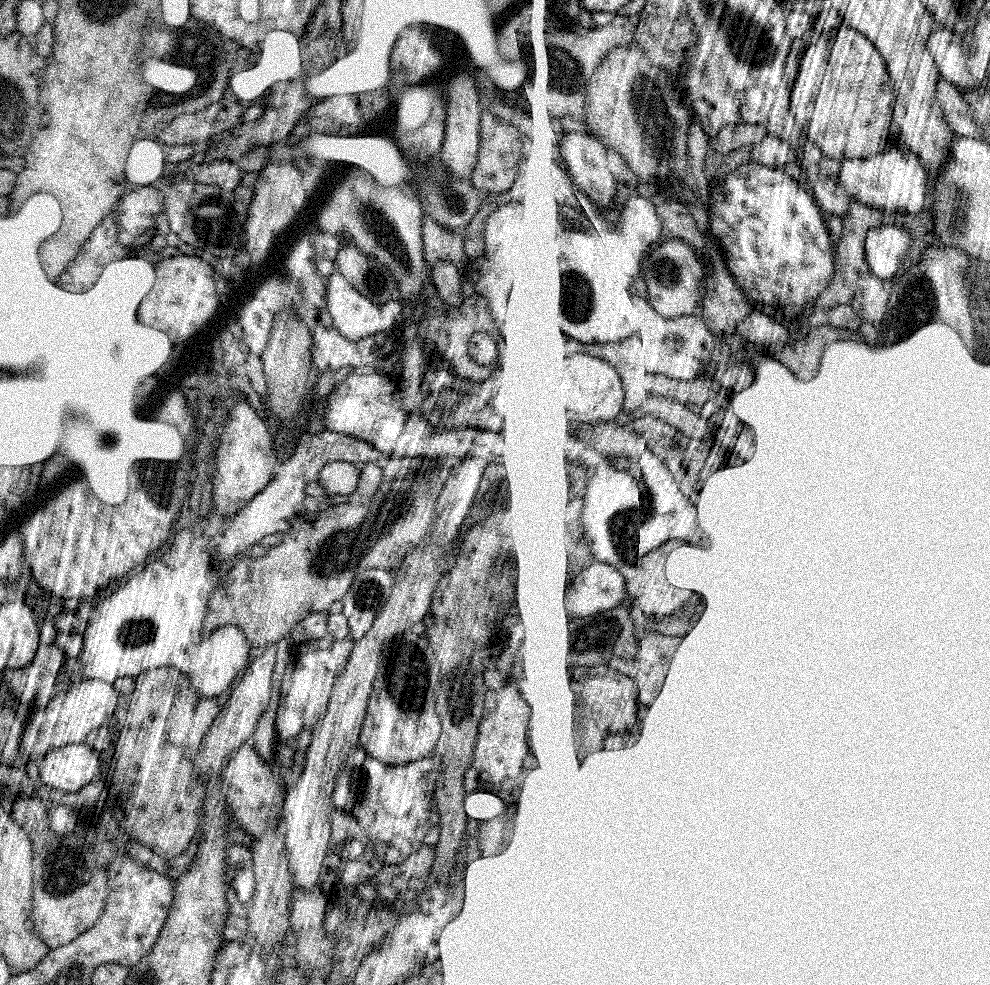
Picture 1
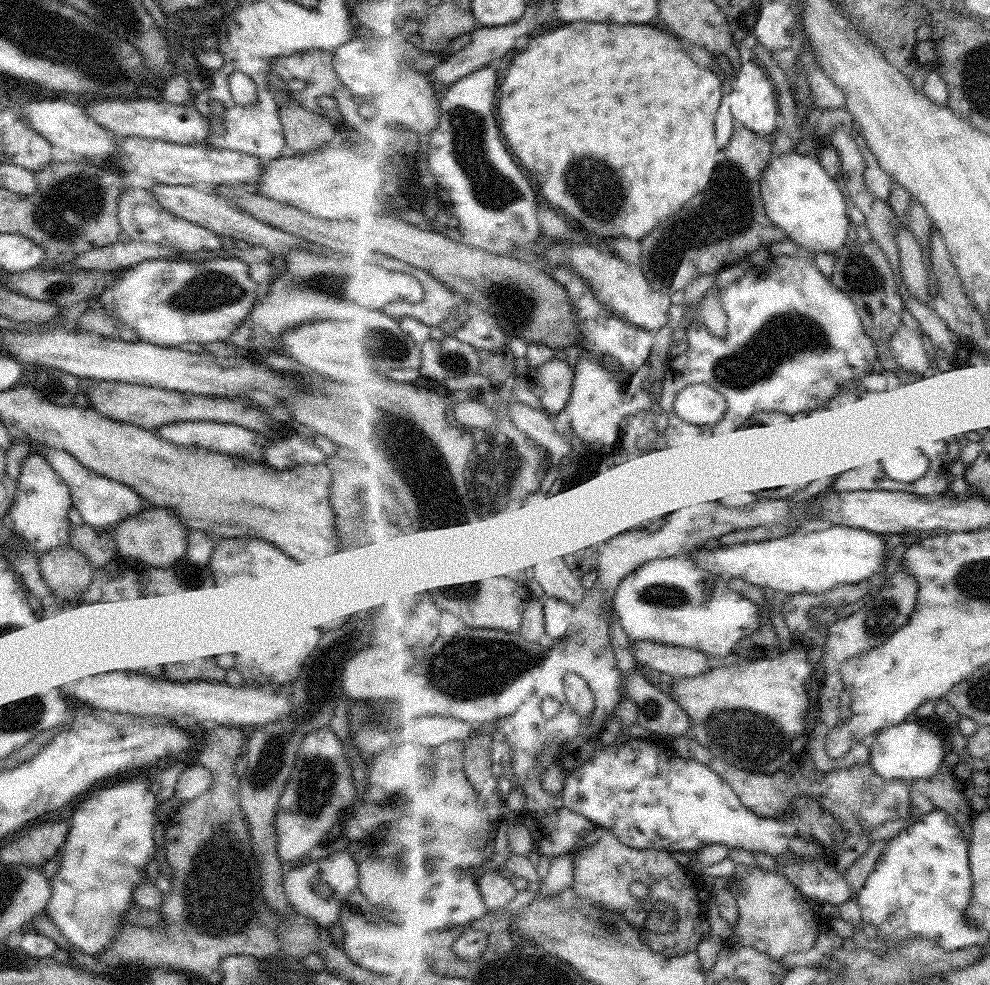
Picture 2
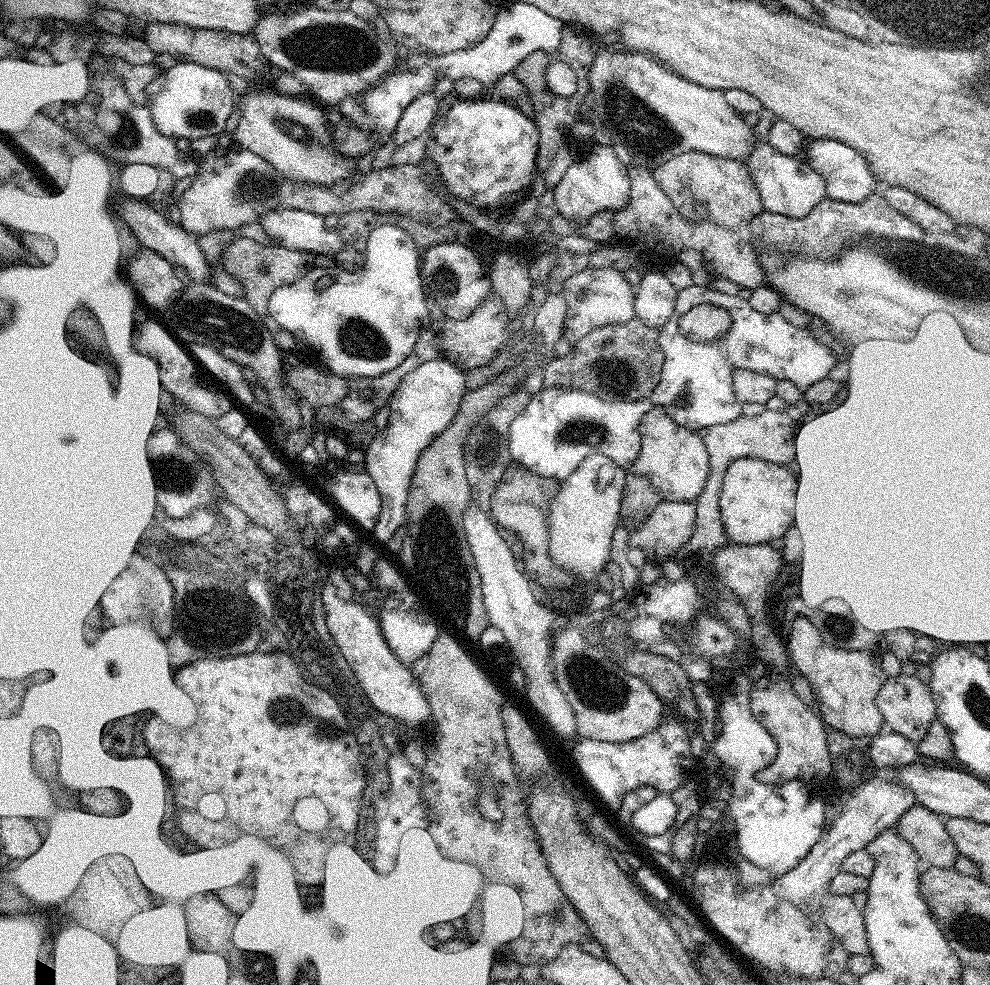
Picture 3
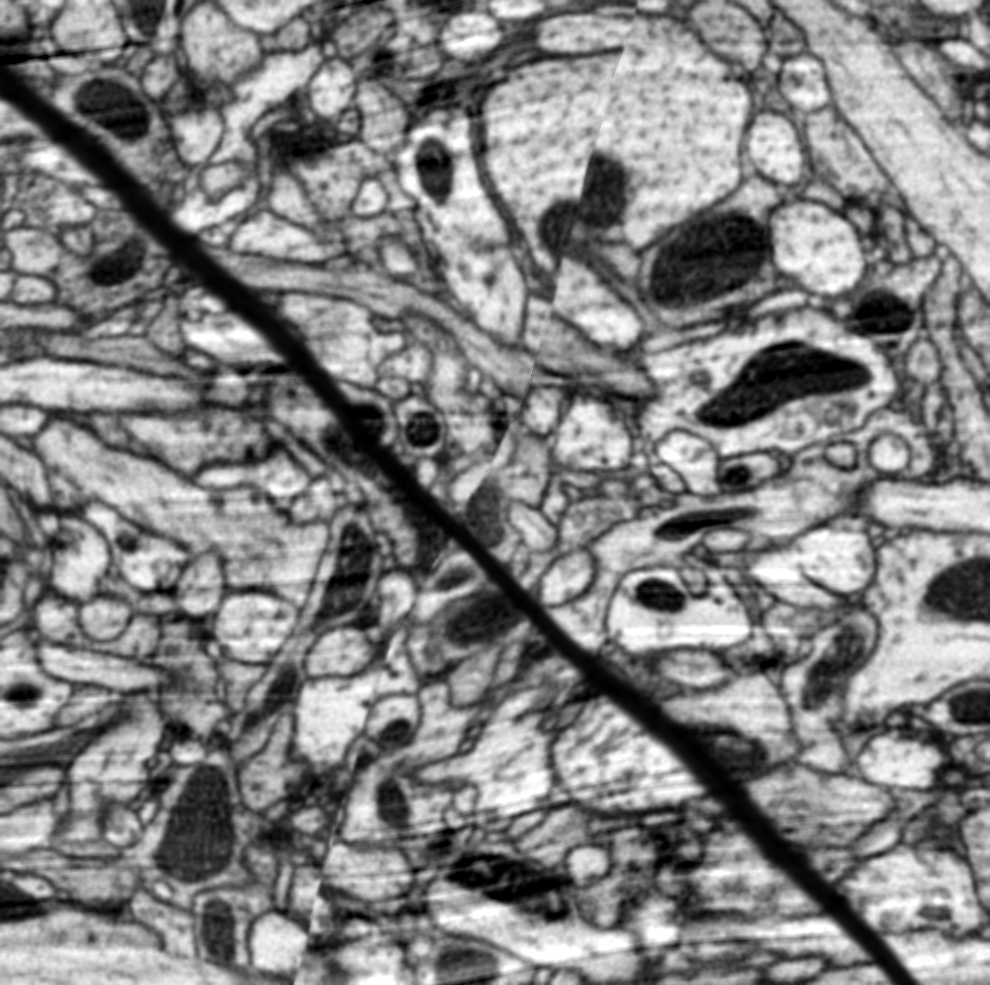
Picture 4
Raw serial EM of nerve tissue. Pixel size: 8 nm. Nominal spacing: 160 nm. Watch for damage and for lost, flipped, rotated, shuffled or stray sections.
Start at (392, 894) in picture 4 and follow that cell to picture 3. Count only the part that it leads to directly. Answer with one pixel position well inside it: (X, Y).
(785, 186)

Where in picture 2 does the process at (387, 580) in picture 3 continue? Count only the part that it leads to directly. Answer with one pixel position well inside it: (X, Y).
(552, 385)

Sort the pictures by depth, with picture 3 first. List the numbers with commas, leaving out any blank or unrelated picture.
3, 1, 4, 2

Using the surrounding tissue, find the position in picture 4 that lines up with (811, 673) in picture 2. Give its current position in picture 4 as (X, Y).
(784, 685)

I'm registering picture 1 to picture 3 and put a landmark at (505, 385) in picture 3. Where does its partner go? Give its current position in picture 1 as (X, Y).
(637, 440)

